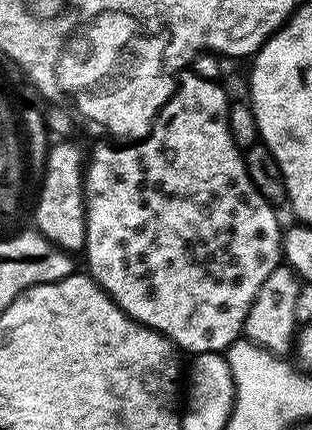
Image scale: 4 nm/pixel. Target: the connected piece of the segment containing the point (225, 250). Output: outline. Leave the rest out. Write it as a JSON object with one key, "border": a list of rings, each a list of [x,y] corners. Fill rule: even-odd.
{"border":[[[189,70],[176,81],[169,100],[161,108],[161,113],[153,122],[153,131],[143,140],[126,143],[126,148],[112,148],[109,144],[97,144],[87,156],[85,166],[85,246],[83,257],[88,275],[93,281],[122,308],[132,320],[138,320],[156,332],[162,332],[172,340],[178,349],[186,348],[189,354],[198,352],[224,353],[234,340],[242,335],[245,319],[251,310],[251,302],[255,302],[255,294],[259,294],[259,286],[267,279],[267,274],[275,270],[283,260],[283,227],[277,221],[274,205],[268,204],[255,190],[251,178],[247,174],[247,166],[242,149],[231,138],[229,129],[230,97],[225,97],[222,86],[216,80],[208,80]]]}

